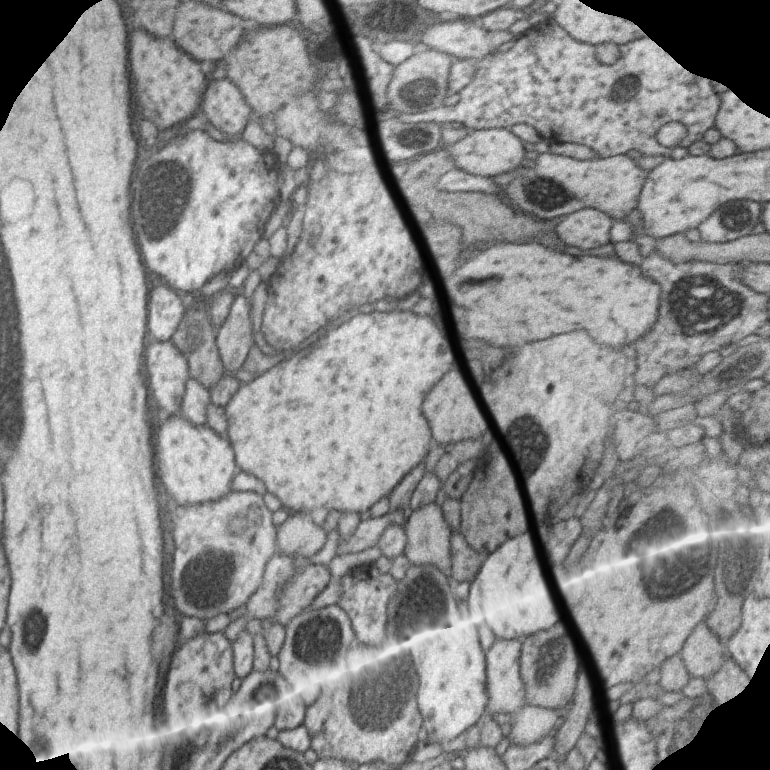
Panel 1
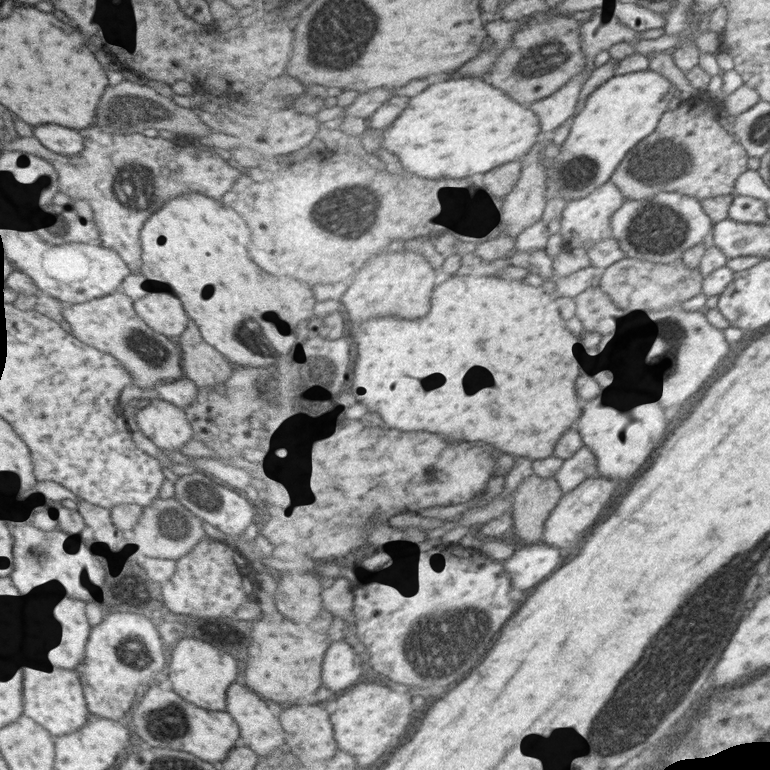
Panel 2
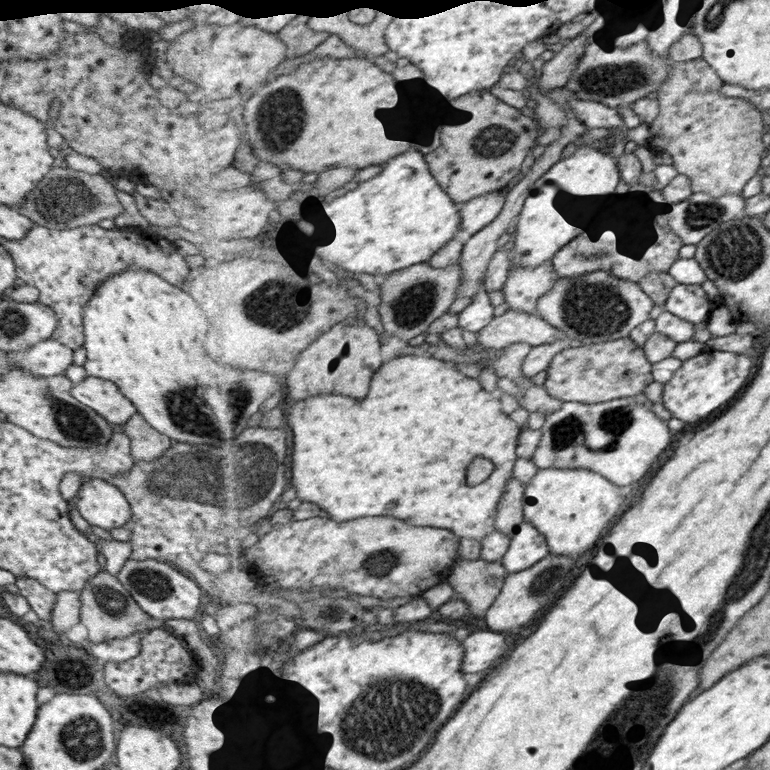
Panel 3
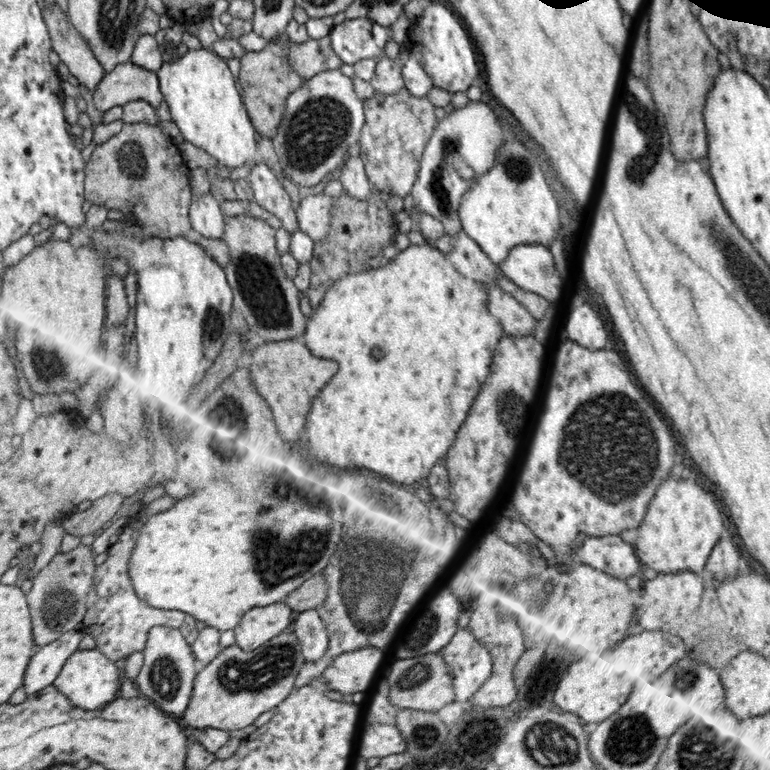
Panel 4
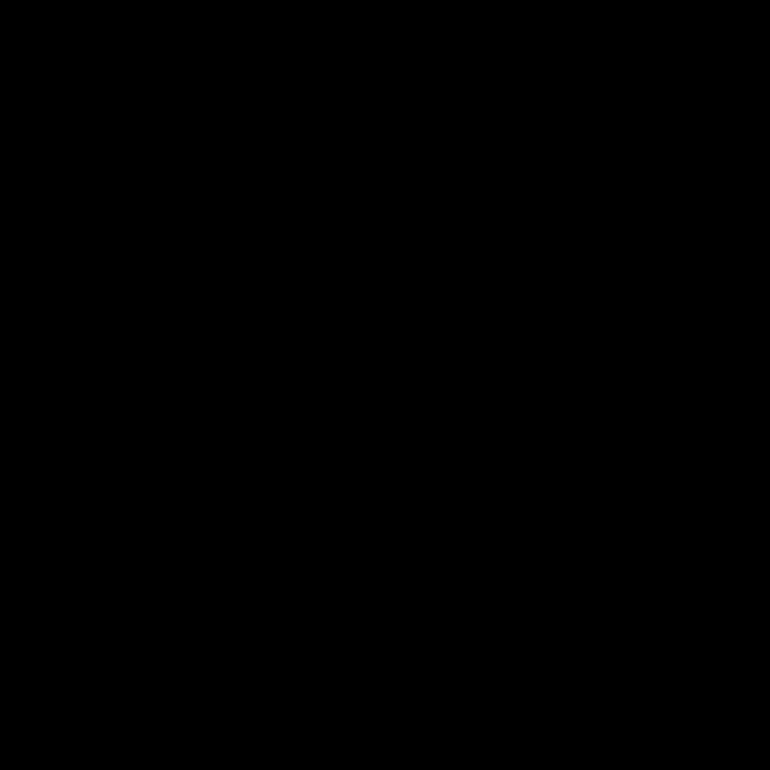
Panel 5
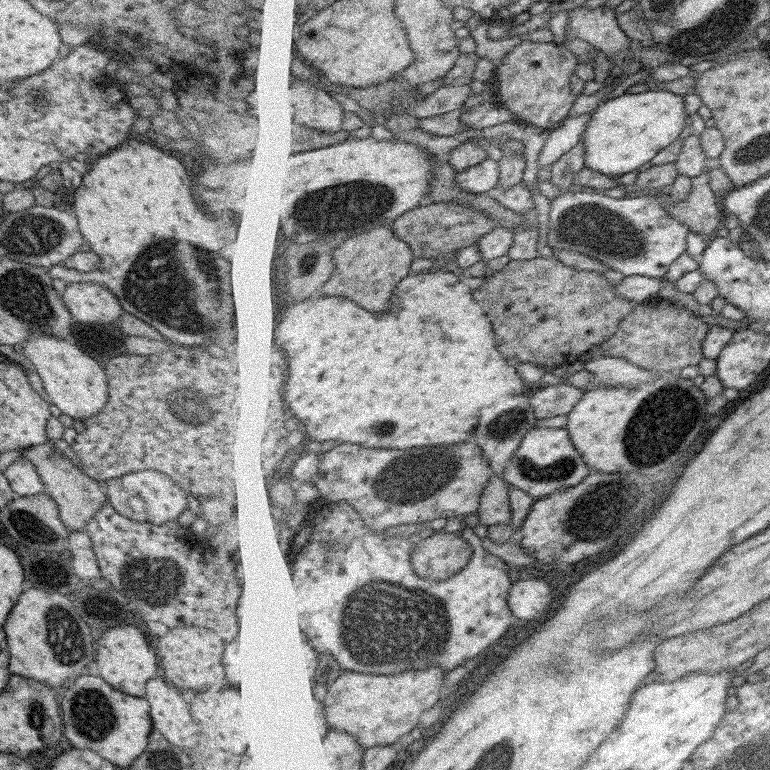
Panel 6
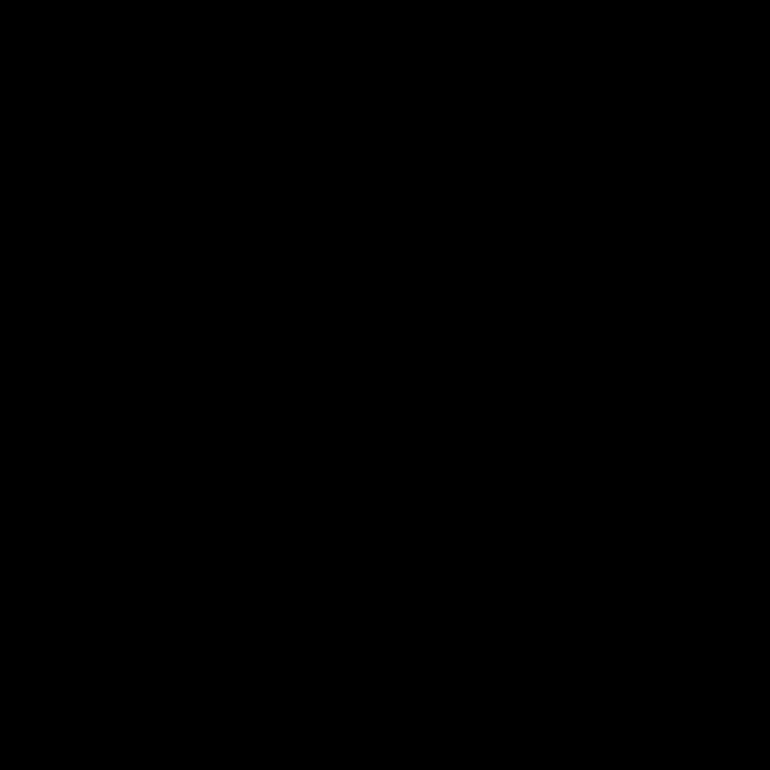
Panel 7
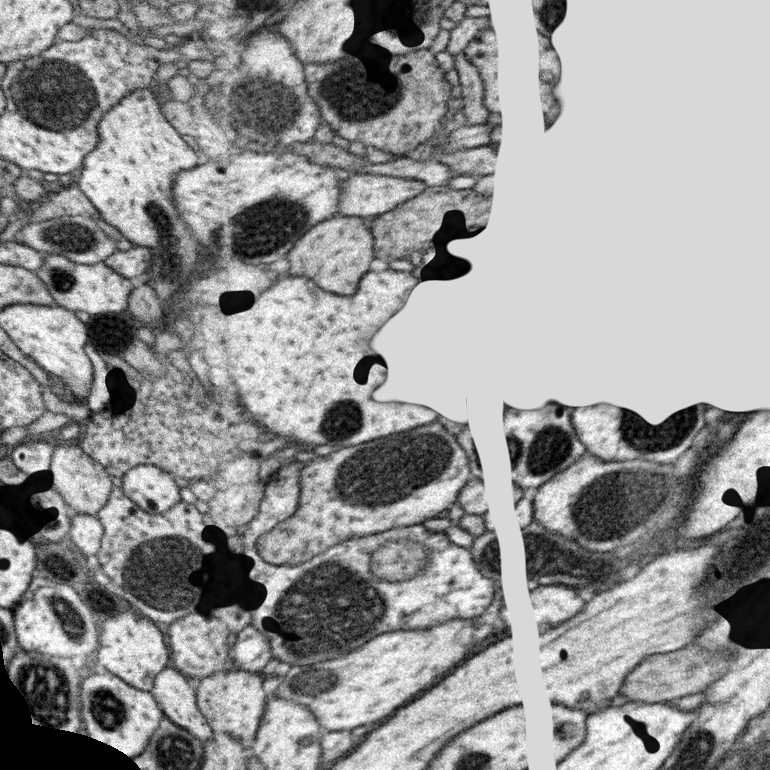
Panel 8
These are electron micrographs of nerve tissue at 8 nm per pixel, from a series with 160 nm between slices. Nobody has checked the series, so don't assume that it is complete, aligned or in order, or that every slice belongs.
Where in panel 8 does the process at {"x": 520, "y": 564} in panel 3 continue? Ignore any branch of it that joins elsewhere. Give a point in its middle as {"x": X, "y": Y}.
{"x": 537, "y": 442}

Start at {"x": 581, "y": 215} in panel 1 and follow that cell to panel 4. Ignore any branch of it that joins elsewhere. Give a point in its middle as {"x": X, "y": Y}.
{"x": 259, "y": 626}

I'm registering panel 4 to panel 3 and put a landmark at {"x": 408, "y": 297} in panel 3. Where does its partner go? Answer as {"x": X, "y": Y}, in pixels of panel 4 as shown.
{"x": 259, "y": 297}

